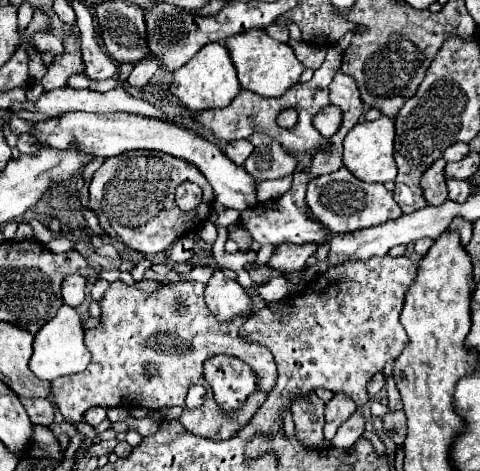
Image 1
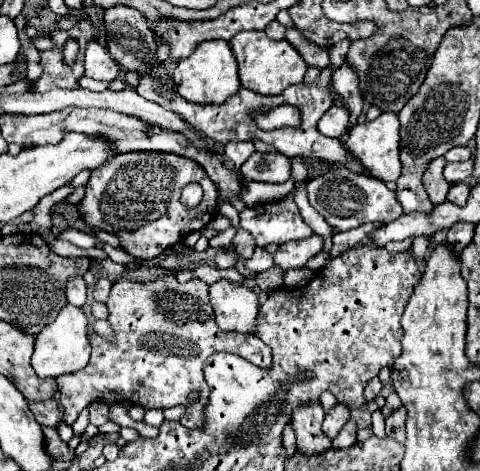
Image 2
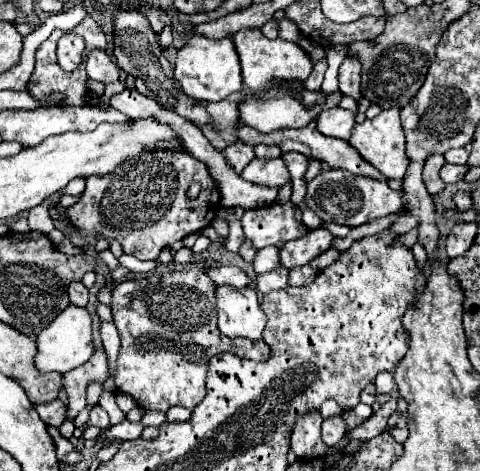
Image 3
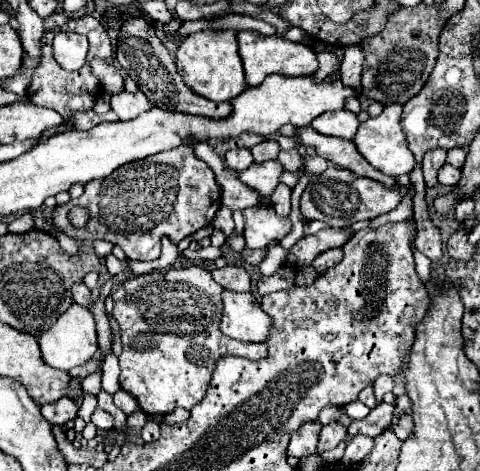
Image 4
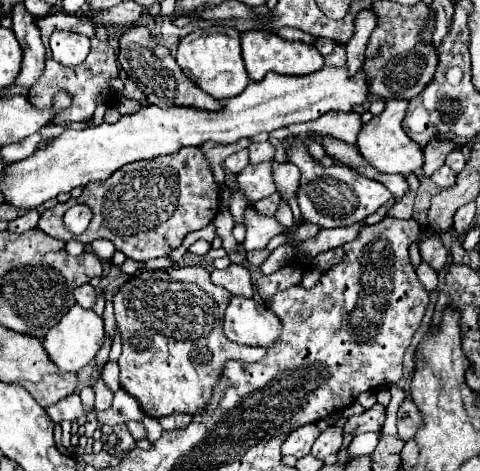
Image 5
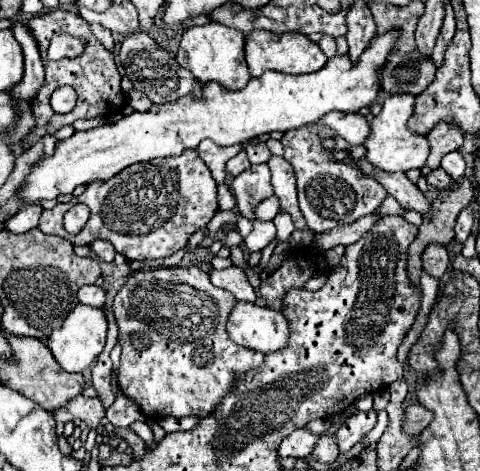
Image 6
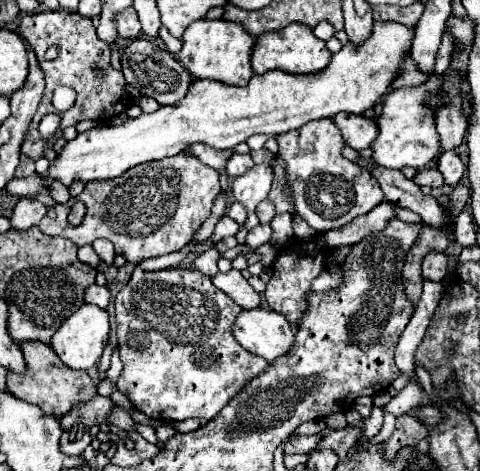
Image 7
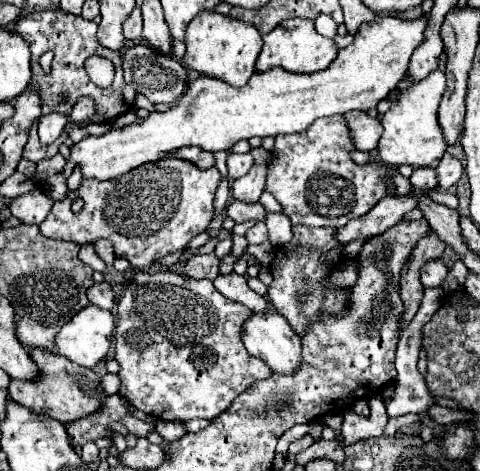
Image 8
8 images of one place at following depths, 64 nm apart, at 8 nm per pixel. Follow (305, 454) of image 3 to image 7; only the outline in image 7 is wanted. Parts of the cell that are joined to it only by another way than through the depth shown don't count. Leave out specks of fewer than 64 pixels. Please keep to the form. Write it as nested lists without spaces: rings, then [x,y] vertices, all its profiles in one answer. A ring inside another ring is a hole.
[[[302,436],[302,438],[292,438],[292,440],[286,444],[284,452],[286,452],[286,454],[306,454],[306,452],[310,452],[310,450],[316,448],[318,440],[320,440],[320,436]]]

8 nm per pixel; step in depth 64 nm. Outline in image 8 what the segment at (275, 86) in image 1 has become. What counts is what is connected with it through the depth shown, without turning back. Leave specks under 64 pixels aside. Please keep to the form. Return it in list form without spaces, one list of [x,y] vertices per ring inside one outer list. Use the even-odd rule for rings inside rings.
[[[292,18],[292,20],[284,20],[282,24],[278,24],[272,32],[262,36],[264,40],[264,48],[256,60],[256,70],[264,72],[270,70],[274,66],[280,66],[288,72],[298,72],[298,74],[312,74],[312,72],[320,72],[326,70],[336,54],[336,42],[332,38],[324,38],[316,32],[314,22],[308,18]]]

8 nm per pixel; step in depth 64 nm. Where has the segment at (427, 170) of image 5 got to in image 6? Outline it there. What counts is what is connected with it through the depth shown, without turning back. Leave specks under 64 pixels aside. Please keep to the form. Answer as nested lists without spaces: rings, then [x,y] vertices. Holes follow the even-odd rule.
[[[440,120],[436,124],[436,128],[432,128],[432,132],[430,132],[430,156],[428,156],[426,164],[430,168],[438,168],[442,156],[452,150],[458,150],[462,146],[462,142],[464,142],[462,128],[454,122]]]

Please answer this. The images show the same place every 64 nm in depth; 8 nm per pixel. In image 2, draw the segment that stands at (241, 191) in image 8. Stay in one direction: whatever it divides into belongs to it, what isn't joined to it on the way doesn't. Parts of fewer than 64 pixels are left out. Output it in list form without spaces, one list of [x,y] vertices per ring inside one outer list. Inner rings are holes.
[[[254,152],[248,162],[240,168],[244,180],[282,184],[290,180],[290,158],[282,154],[260,154]]]

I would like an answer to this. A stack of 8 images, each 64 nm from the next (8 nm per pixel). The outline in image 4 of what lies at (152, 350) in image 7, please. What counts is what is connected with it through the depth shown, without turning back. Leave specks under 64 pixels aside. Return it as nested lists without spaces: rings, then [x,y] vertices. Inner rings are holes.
[[[190,266],[190,268],[168,268],[152,270],[142,276],[128,278],[118,290],[112,292],[114,298],[114,320],[120,326],[122,334],[122,354],[120,354],[120,386],[130,392],[140,408],[148,416],[164,416],[174,408],[192,408],[196,406],[210,386],[214,366],[222,356],[242,356],[248,360],[260,360],[268,354],[266,344],[240,344],[220,332],[220,308],[222,308],[224,288],[216,284],[208,270]]]

